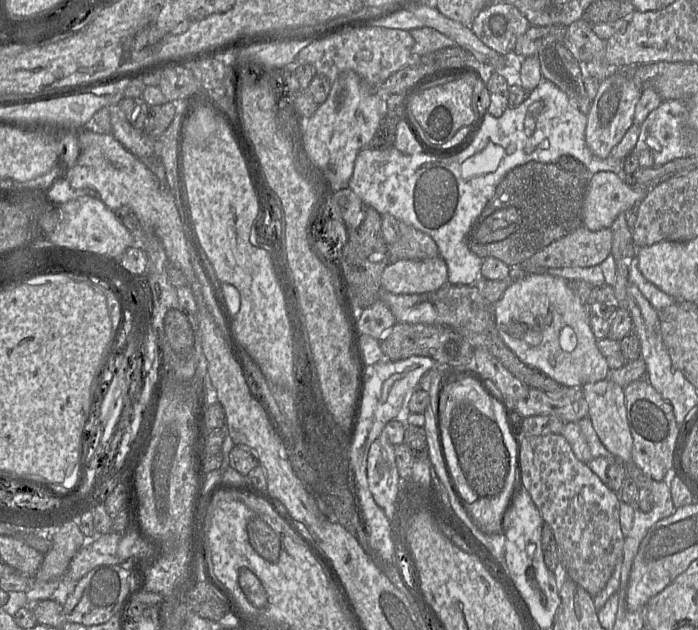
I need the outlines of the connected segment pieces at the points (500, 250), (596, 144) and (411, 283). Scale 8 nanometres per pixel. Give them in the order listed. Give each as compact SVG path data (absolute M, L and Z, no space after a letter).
M529 161L512 169L501 181L493 198L467 234L467 245L483 260L497 258L514 268L521 266L535 253L583 225L583 201L590 177L568 172L556 163Z
M625 70L614 72L600 81L599 89L587 115L585 133L586 143L594 155L602 159L611 155L614 147L634 123L636 105L641 92L641 86Z
M441 256L426 260L402 259L386 266L380 287L393 294L429 293L447 284L447 273Z

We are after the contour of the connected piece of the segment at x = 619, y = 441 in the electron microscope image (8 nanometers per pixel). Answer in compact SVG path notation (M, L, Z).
M604 379L581 387L588 404L588 417L605 448L622 464L631 464L633 439L628 427L623 388Z

